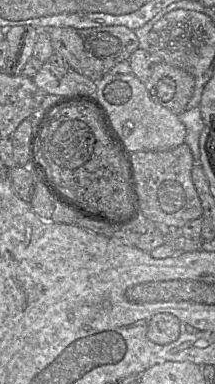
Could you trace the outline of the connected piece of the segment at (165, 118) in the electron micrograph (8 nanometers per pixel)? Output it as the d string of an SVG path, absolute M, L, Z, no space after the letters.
M132 73L105 74L96 81L96 93L93 95L103 105L111 127L130 152L170 150L184 143L186 129L178 115L155 103L144 82Z

